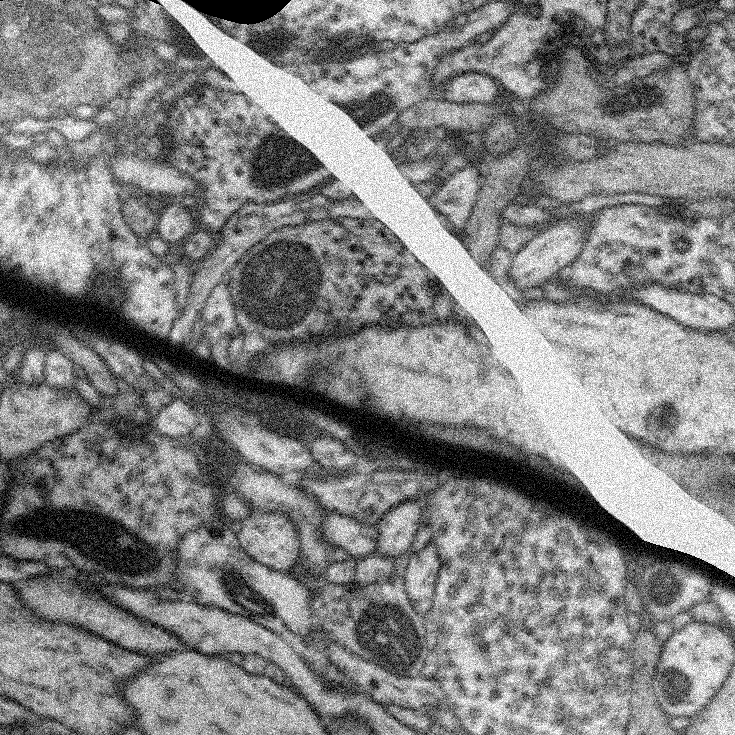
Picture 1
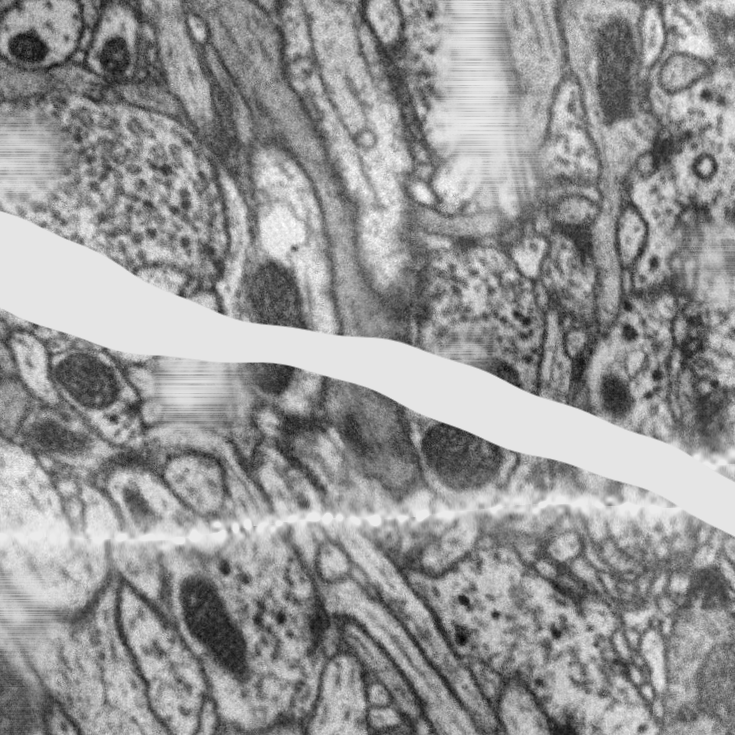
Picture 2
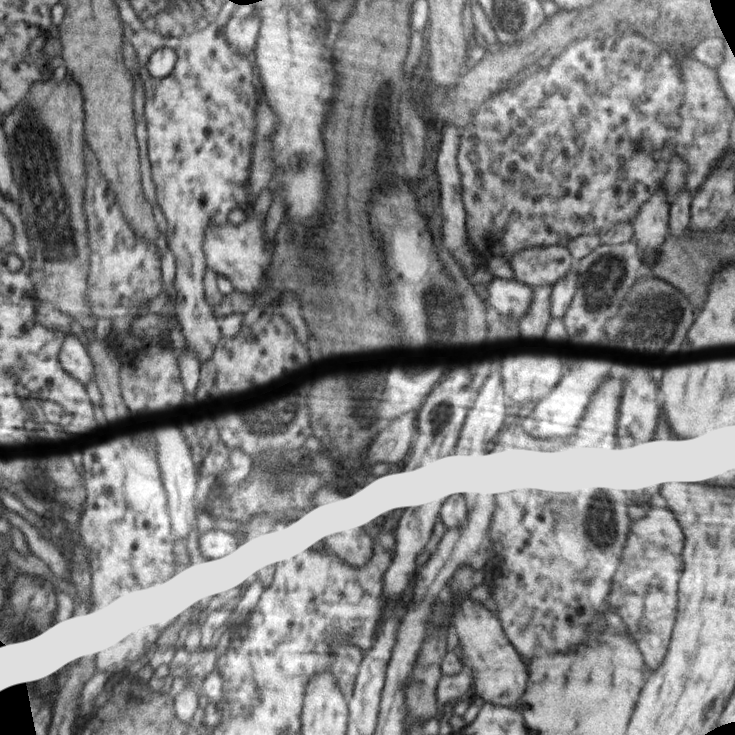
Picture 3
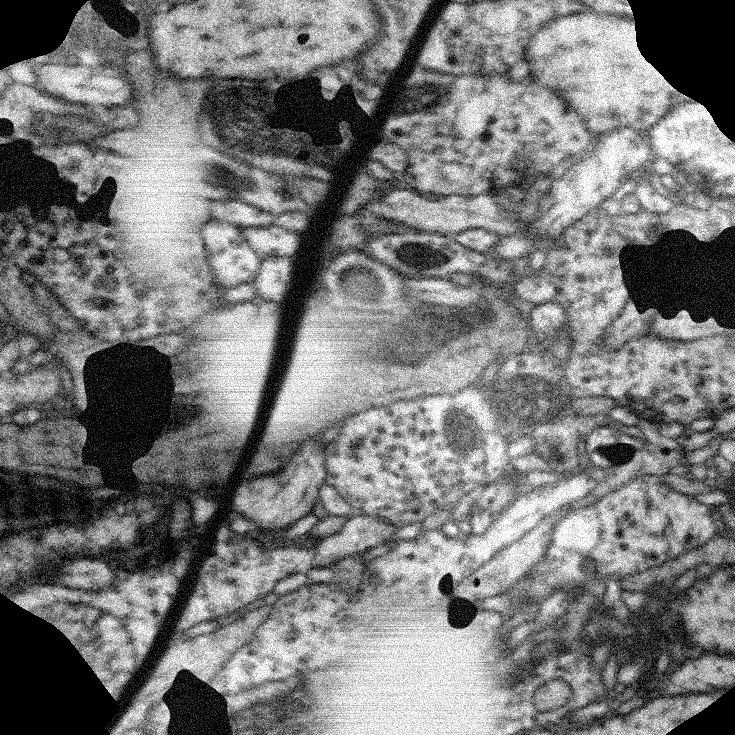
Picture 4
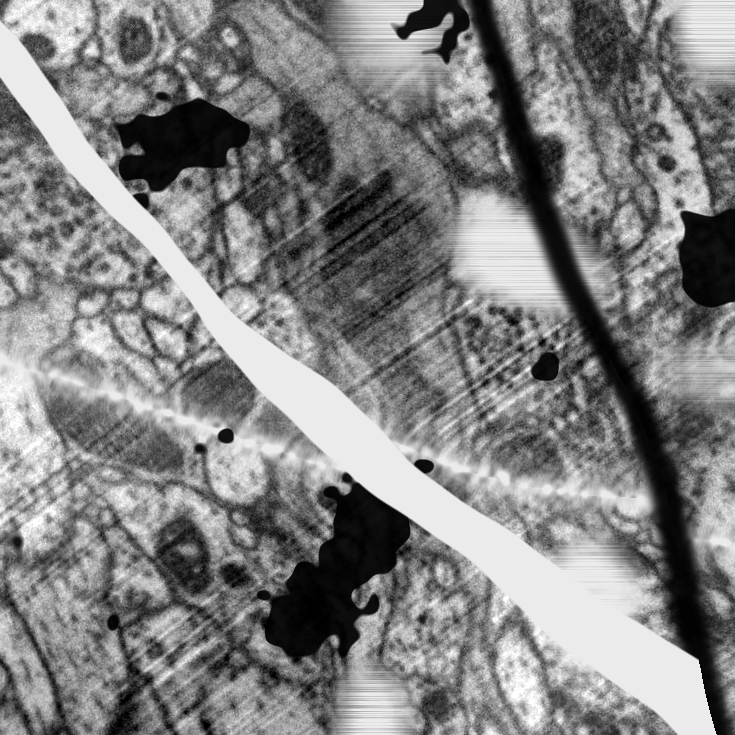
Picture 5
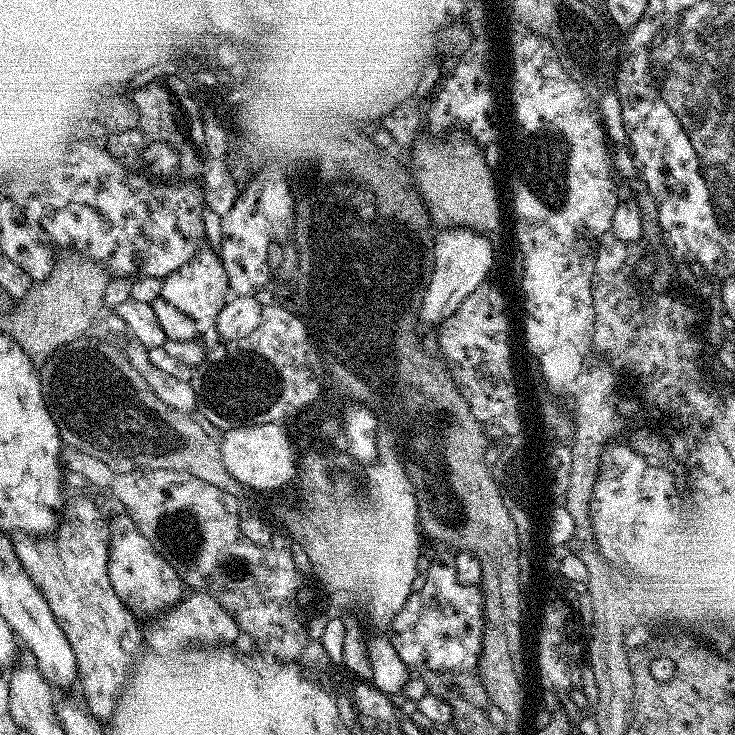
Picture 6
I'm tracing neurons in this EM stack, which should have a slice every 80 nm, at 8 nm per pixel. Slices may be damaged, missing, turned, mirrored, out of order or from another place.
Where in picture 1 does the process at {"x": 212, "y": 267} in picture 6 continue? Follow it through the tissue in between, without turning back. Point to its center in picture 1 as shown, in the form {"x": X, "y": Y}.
{"x": 420, "y": 574}

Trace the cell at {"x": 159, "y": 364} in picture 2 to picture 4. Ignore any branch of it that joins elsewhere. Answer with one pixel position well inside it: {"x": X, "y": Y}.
{"x": 279, "y": 284}

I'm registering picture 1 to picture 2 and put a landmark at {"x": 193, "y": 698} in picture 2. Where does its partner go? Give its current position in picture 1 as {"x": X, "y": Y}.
{"x": 49, "y": 577}

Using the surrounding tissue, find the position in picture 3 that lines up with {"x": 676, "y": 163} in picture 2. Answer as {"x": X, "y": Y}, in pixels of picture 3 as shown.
{"x": 20, "y": 317}

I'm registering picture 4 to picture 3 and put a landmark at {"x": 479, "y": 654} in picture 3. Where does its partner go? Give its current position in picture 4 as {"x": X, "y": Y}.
{"x": 607, "y": 175}

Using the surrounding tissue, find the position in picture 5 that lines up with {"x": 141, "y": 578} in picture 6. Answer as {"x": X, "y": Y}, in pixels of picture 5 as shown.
{"x": 133, "y": 591}

